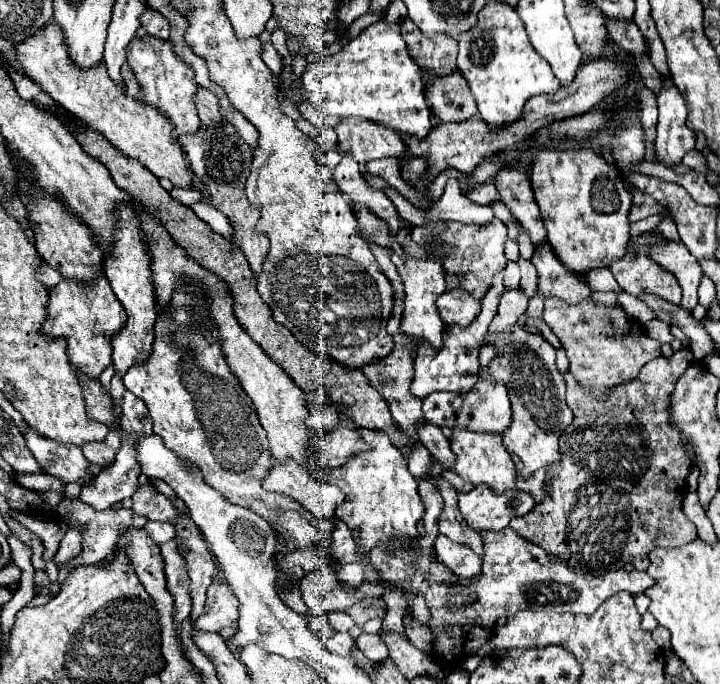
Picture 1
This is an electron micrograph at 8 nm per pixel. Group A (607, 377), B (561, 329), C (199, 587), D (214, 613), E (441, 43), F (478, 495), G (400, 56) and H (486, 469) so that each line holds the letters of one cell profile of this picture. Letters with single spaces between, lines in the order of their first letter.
A B
C
D
E
F
G
H

